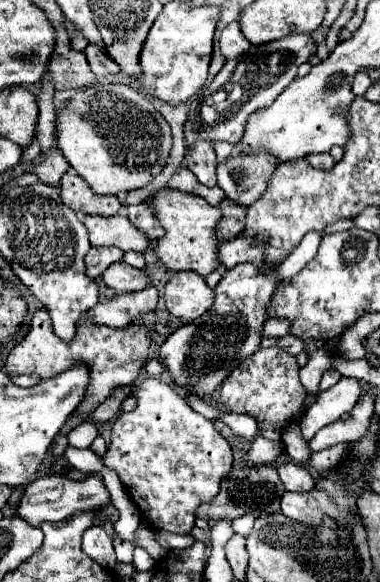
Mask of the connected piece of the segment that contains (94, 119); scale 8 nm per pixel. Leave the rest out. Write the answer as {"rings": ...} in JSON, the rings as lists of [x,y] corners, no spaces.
{"rings":[[[110,84],[110,90],[104,86],[92,86],[78,90],[74,98],[70,98],[58,112],[58,146],[64,152],[66,160],[78,174],[66,172],[60,180],[60,198],[62,202],[72,208],[74,212],[84,214],[96,214],[96,216],[116,216],[120,210],[120,202],[116,196],[100,196],[100,194],[118,194],[118,192],[130,192],[136,188],[146,186],[152,182],[156,174],[162,172],[170,148],[170,126],[164,120],[164,116],[156,110],[152,100],[148,100],[140,90],[124,84]]]}

